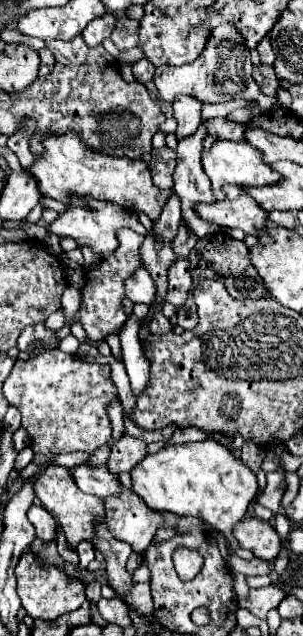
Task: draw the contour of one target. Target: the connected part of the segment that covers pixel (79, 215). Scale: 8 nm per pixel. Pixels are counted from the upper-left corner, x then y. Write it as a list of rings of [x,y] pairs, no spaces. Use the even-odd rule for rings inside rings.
[[[85,201],[85,203],[89,205],[89,209],[69,205],[65,213],[59,213],[59,217],[47,227],[49,233],[53,233],[57,237],[71,237],[77,241],[79,247],[91,245],[91,249],[97,257],[107,257],[117,249],[119,243],[117,243],[115,231],[121,227],[129,227],[141,235],[147,233],[147,229],[137,221],[137,213],[133,213],[131,209],[125,209],[121,205],[109,205],[107,201]]]

